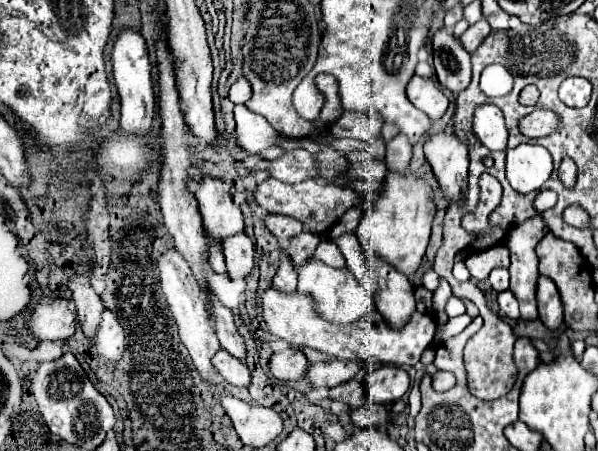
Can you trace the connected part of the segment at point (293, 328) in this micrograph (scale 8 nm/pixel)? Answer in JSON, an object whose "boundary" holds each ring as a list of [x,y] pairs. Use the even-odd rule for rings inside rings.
{"boundary":[[[270,287],[264,297],[262,297],[262,313],[264,321],[268,325],[268,331],[278,337],[288,341],[294,347],[312,347],[322,353],[328,353],[330,357],[350,361],[350,359],[362,359],[366,363],[394,363],[400,367],[414,367],[420,361],[420,355],[424,353],[426,347],[432,345],[436,323],[430,315],[424,313],[414,313],[410,317],[406,329],[390,329],[382,317],[376,313],[368,313],[354,325],[330,325],[328,321],[322,321],[306,301],[306,297],[300,297],[300,293],[282,293]]]}

